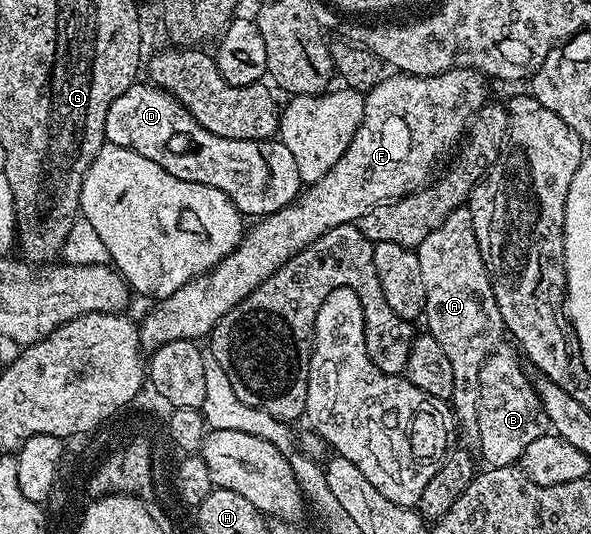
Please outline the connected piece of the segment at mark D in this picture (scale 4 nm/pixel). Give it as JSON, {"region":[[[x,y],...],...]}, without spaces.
{"region":[[[137,81],[129,89],[125,89],[121,97],[111,102],[109,113],[105,117],[105,133],[106,142],[133,149],[133,153],[141,153],[141,157],[149,157],[149,161],[161,165],[161,169],[173,173],[173,177],[181,177],[181,181],[193,181],[209,185],[213,189],[221,189],[221,193],[225,193],[229,201],[233,201],[239,214],[244,217],[271,215],[282,207],[292,206],[301,194],[297,164],[283,143],[275,141],[268,145],[253,139],[217,137],[217,133],[209,133],[209,129],[202,127],[174,95],[147,81]]]}

